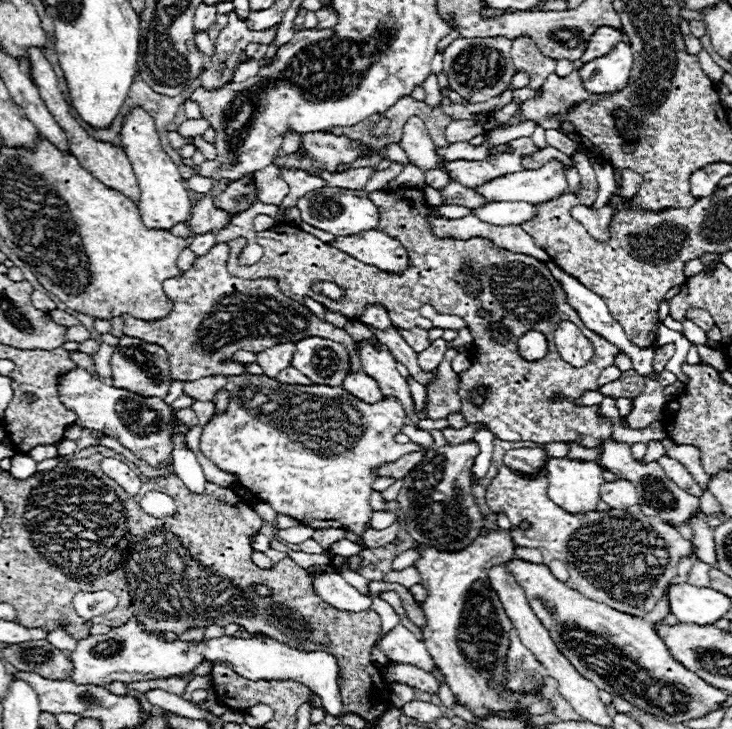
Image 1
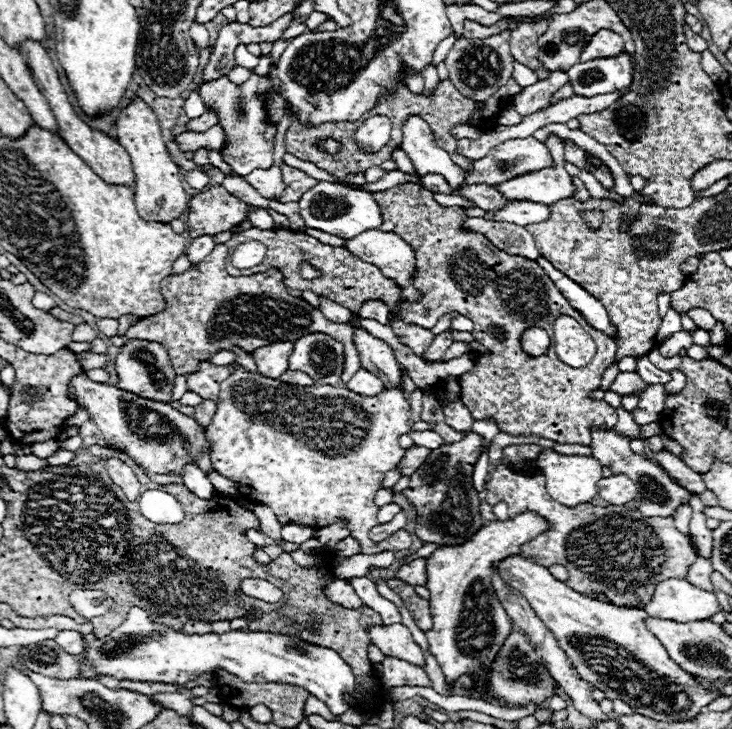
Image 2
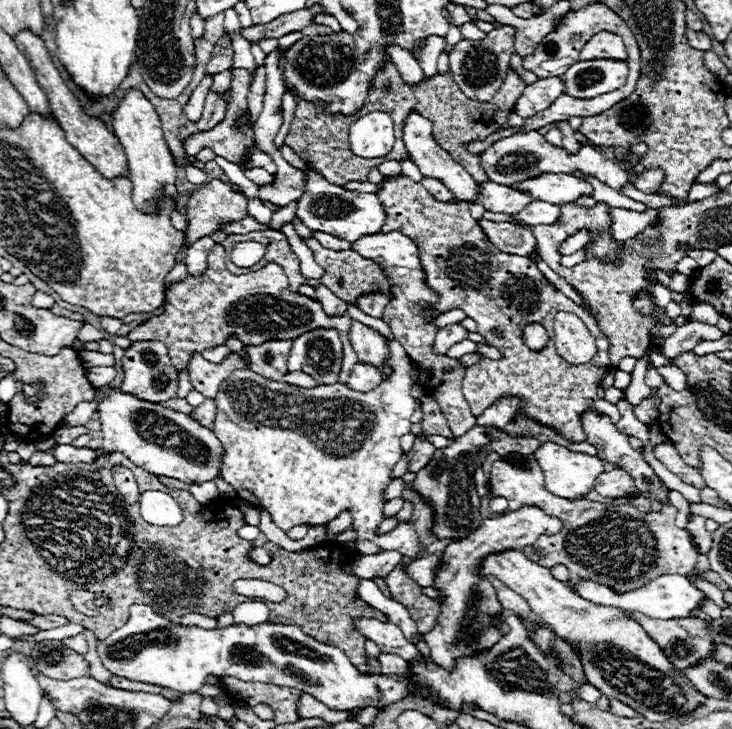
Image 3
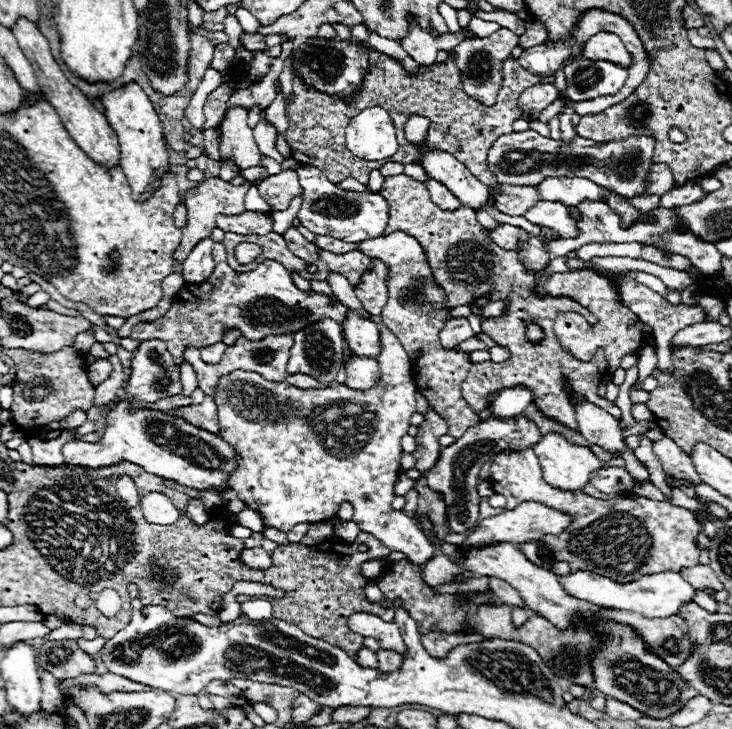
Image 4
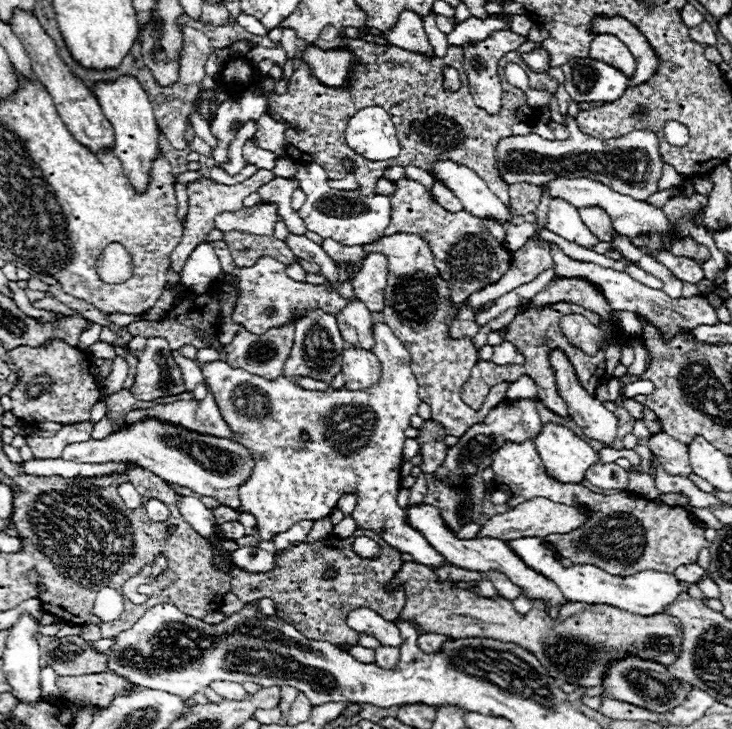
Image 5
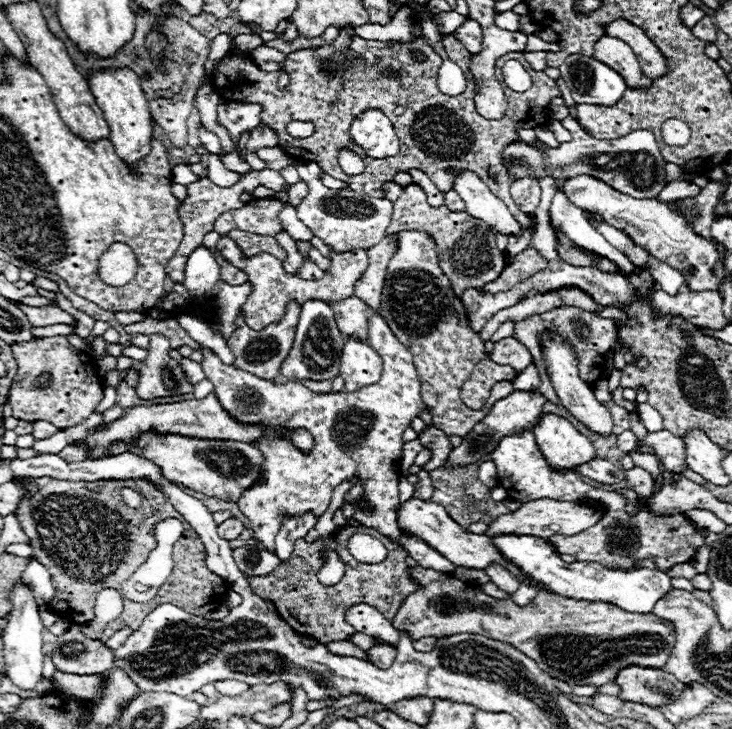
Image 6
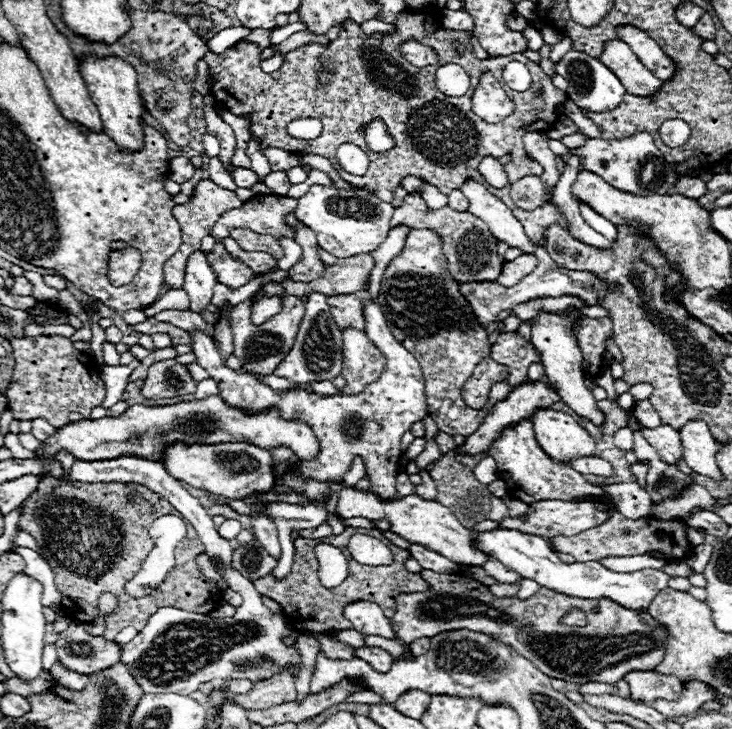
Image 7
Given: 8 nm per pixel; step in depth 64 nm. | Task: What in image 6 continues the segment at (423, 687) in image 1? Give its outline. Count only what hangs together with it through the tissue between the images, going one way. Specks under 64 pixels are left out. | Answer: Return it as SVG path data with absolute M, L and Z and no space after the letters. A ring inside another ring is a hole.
M378 644L378 646L372 646L370 650L368 650L368 654L370 654L370 660L374 662L374 666L378 666L378 668L388 668L388 666L392 666L392 662L394 662L394 658L396 658L396 646L390 646L390 644Z

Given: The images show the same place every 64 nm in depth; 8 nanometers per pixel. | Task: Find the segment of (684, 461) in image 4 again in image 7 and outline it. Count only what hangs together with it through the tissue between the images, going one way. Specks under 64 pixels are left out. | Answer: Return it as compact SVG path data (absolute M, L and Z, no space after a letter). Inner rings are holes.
M658 426L658 428L644 428L642 436L646 438L646 442L650 446L654 446L660 454L660 458L670 464L676 466L676 462L682 458L682 442L680 442L680 434L672 428L672 426Z

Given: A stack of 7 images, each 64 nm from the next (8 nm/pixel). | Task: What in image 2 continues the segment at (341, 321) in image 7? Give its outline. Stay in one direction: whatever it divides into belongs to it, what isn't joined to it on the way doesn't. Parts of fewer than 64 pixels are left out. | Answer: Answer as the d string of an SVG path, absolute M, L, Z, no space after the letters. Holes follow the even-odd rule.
M364 328L354 330L354 342L356 342L356 350L360 354L362 368L372 370L372 374L376 374L376 378L380 378L384 388L402 386L400 364L396 362L394 352L390 350L388 344L370 336Z

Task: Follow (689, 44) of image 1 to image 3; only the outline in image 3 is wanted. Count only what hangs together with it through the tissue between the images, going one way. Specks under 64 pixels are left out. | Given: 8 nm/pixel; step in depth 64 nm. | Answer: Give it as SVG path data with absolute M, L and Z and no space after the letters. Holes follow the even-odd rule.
M686 28L686 38L688 38L688 44L694 48L694 50L710 50L712 48L712 40L704 34L704 32L694 32L690 28Z

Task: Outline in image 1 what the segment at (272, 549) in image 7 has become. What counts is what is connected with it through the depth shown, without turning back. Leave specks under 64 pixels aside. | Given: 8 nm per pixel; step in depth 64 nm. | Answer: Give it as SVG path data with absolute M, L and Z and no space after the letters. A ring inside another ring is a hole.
M228 376L224 386L230 392L226 414L214 416L202 430L200 448L218 468L236 472L240 482L260 500L268 502L276 512L288 514L298 522L318 528L344 528L362 534L372 516L370 494L376 476L372 470L384 462L394 462L412 450L424 450L416 442L396 444L394 436L406 422L406 414L396 398L384 398L376 404L360 402L342 386L298 386L282 384L268 376Z

